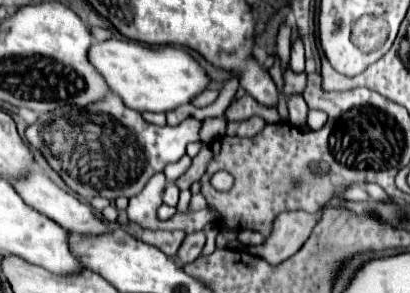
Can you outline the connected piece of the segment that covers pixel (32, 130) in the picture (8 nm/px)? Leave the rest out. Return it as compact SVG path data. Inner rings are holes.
M107 93L89 107L65 105L41 115L27 127L25 141L43 153L47 163L73 191L91 185L99 197L113 201L117 197L131 199L141 193L155 173L161 173L165 165L185 155L187 143L199 141L199 129L201 121L191 117L175 127L151 125L139 111L127 109L115 93Z

